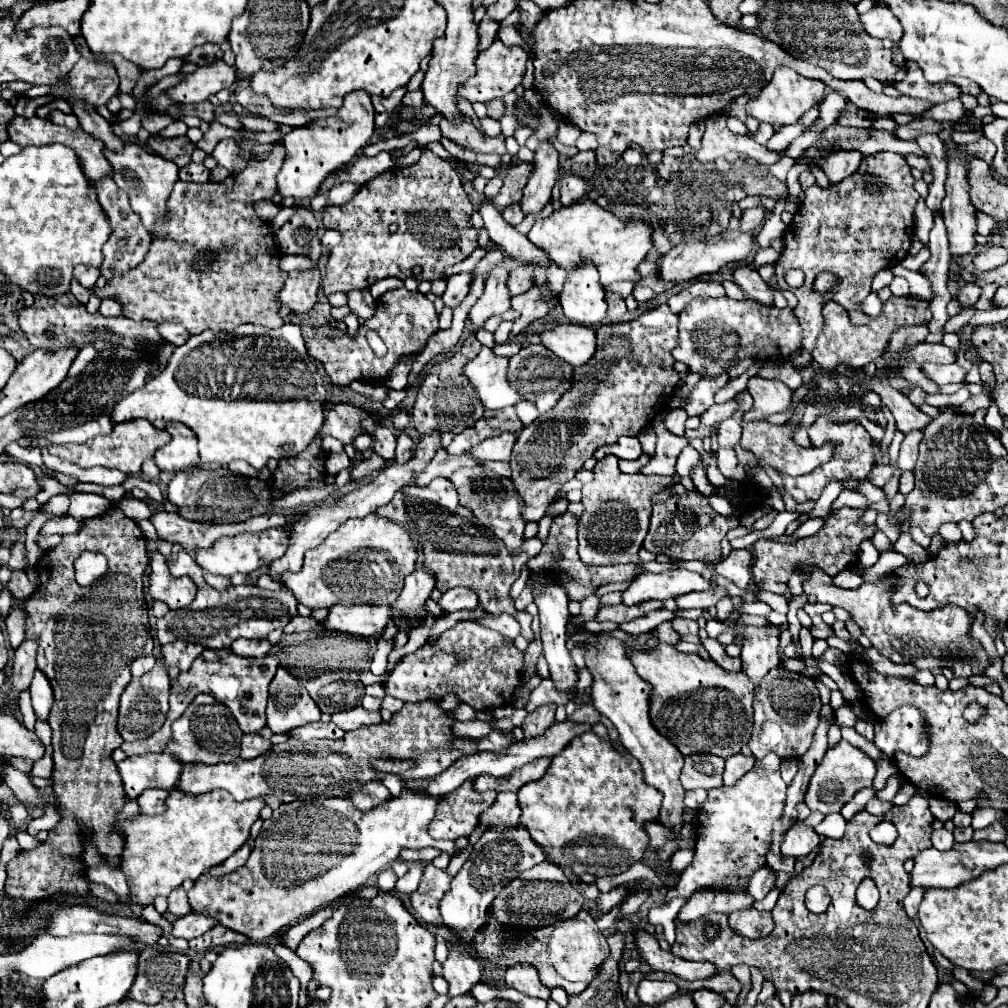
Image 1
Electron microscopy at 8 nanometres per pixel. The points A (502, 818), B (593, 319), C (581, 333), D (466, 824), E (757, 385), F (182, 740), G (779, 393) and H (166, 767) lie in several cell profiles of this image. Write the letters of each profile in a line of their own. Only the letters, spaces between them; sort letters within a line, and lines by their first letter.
A
B
C
D
E G
F
H

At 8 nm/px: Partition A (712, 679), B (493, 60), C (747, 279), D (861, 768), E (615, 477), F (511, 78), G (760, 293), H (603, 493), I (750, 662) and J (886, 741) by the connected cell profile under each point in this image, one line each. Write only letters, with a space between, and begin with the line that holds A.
A
B F
C G
D
E H
I
J

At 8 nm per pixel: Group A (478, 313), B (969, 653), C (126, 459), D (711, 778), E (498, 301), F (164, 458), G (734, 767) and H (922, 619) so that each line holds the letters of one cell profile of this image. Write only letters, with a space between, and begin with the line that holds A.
A E
B H
C
D
F
G

